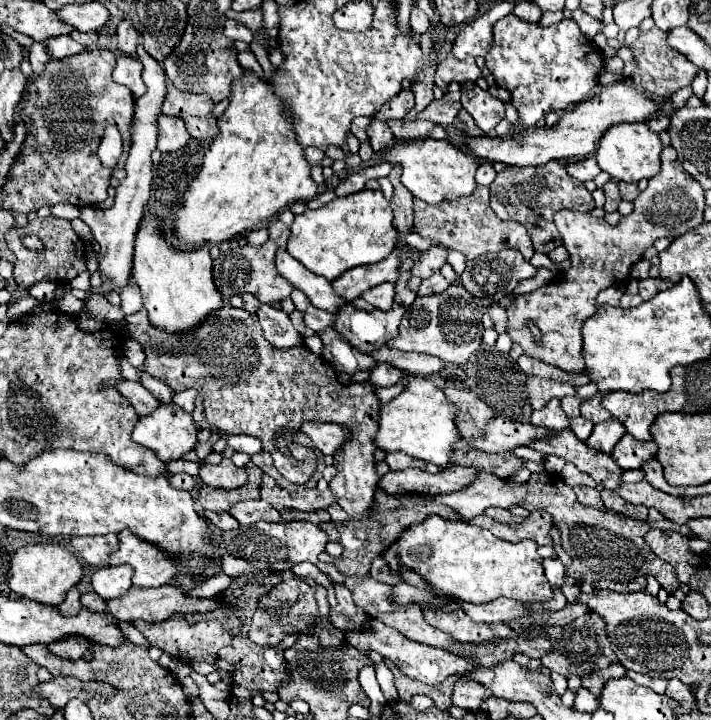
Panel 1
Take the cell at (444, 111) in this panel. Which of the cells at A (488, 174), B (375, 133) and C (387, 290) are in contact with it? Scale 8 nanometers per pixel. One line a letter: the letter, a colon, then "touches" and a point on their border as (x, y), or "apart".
A: apart
B: apart
C: apart

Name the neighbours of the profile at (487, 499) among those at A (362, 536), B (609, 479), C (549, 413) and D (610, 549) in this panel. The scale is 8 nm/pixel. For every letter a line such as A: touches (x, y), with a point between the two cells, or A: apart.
A: touches (444, 504)
B: apart
C: apart
D: touches (524, 494)

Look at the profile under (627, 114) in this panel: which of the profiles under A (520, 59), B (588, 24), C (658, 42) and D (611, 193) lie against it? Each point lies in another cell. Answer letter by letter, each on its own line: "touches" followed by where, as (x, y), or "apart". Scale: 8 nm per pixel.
A: touches (578, 102)
B: apart
C: touches (637, 87)
D: apart

